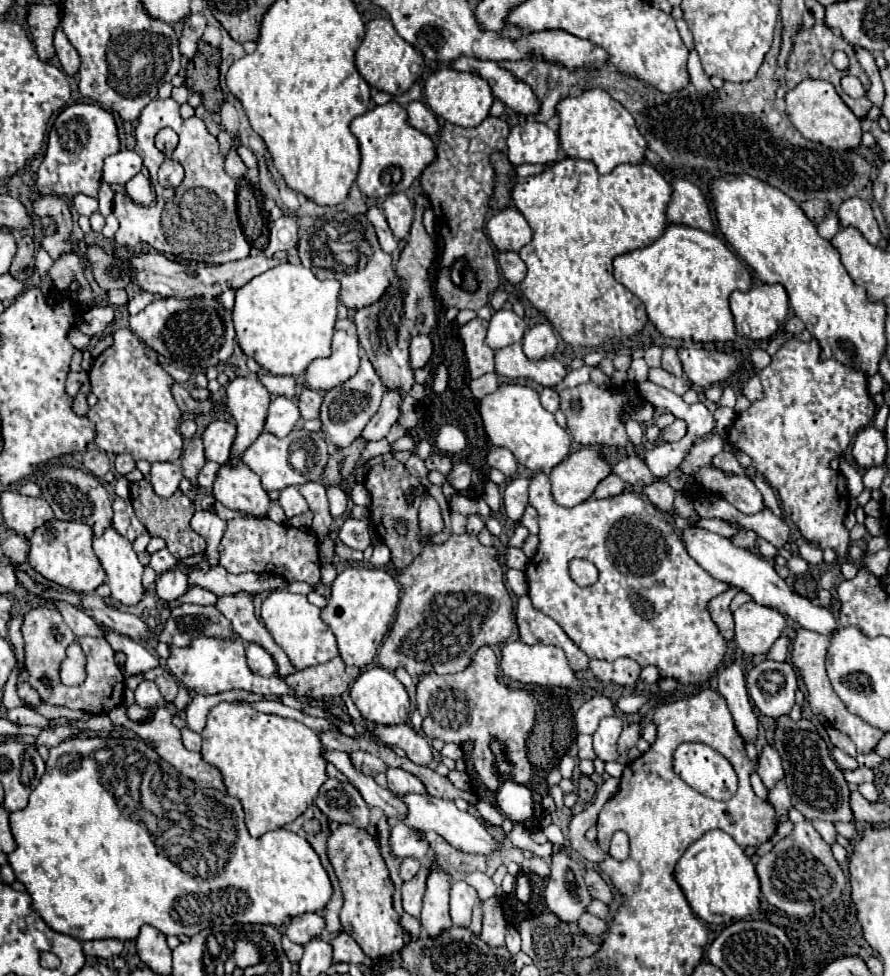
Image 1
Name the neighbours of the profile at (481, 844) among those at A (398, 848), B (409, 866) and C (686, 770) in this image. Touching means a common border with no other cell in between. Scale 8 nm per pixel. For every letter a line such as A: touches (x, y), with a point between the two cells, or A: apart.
A: touches (413, 827)
B: apart
C: apart

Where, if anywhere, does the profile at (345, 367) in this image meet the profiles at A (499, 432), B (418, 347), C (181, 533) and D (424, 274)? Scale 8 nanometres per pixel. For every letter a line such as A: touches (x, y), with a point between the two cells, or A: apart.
A: apart
B: apart
C: apart
D: touches (358, 342)

